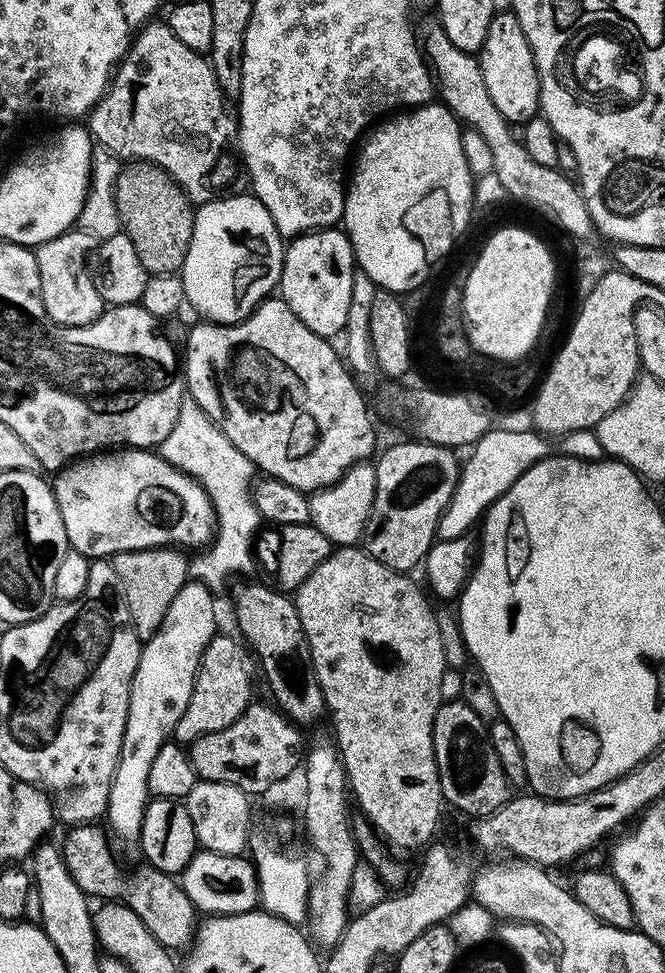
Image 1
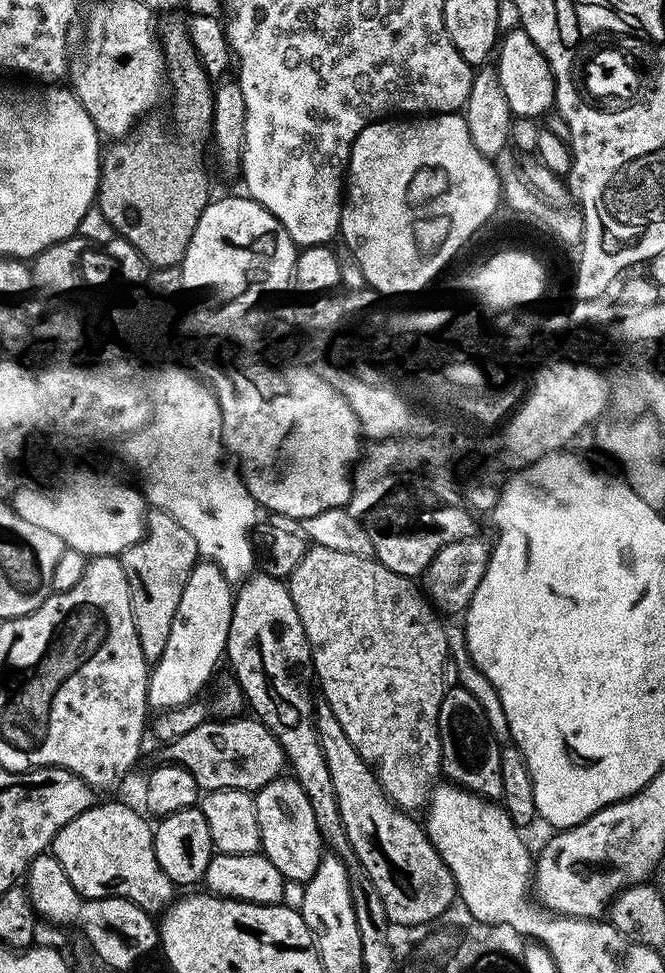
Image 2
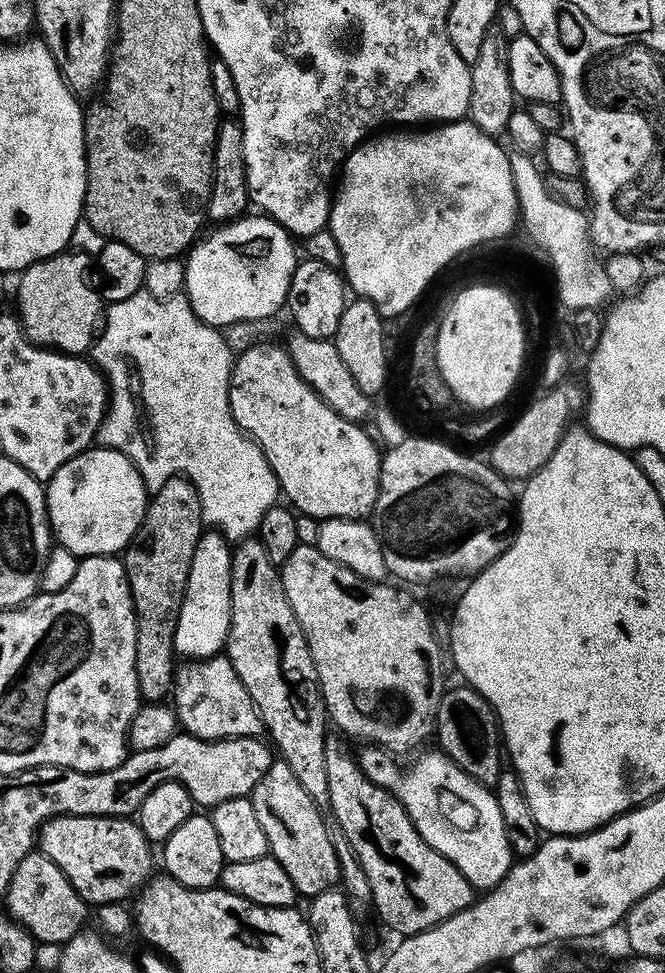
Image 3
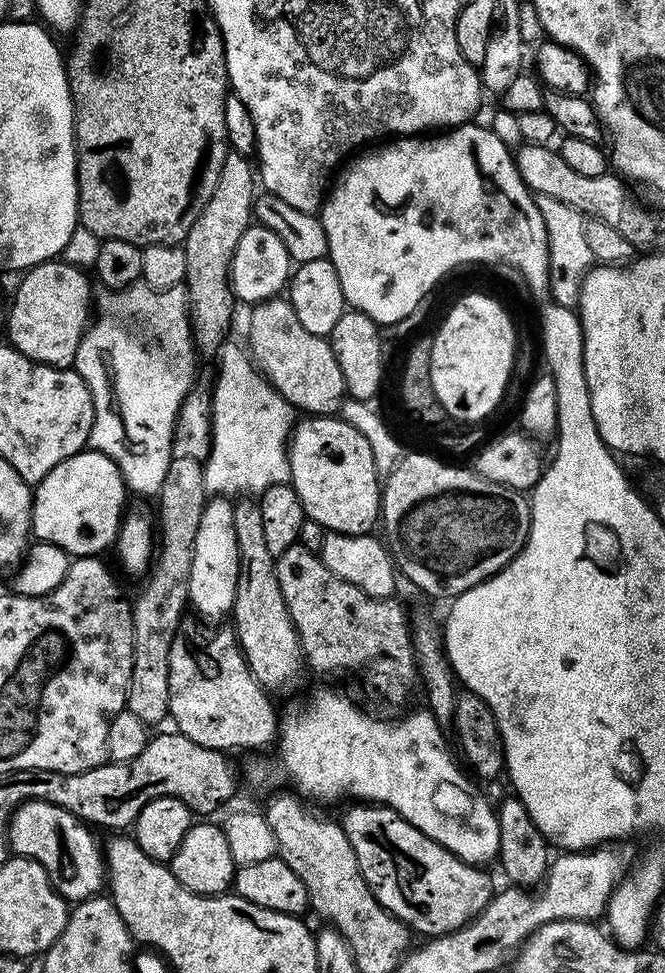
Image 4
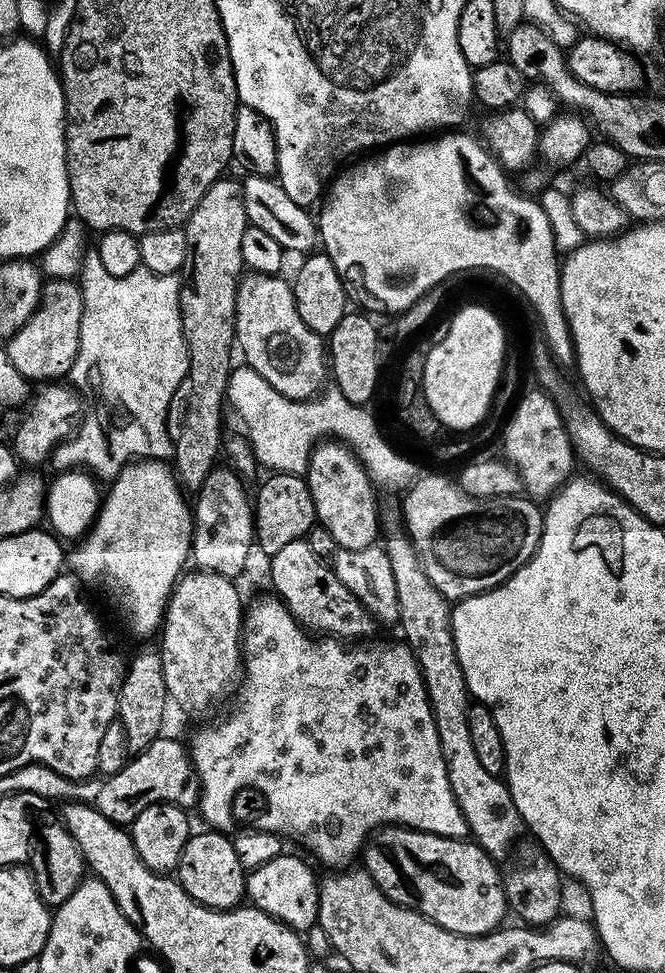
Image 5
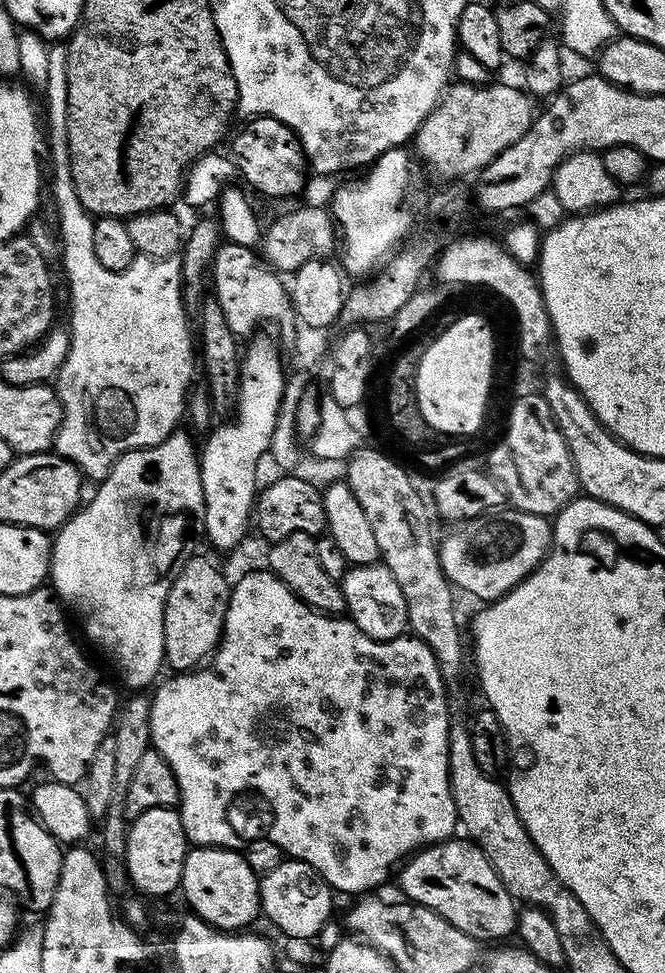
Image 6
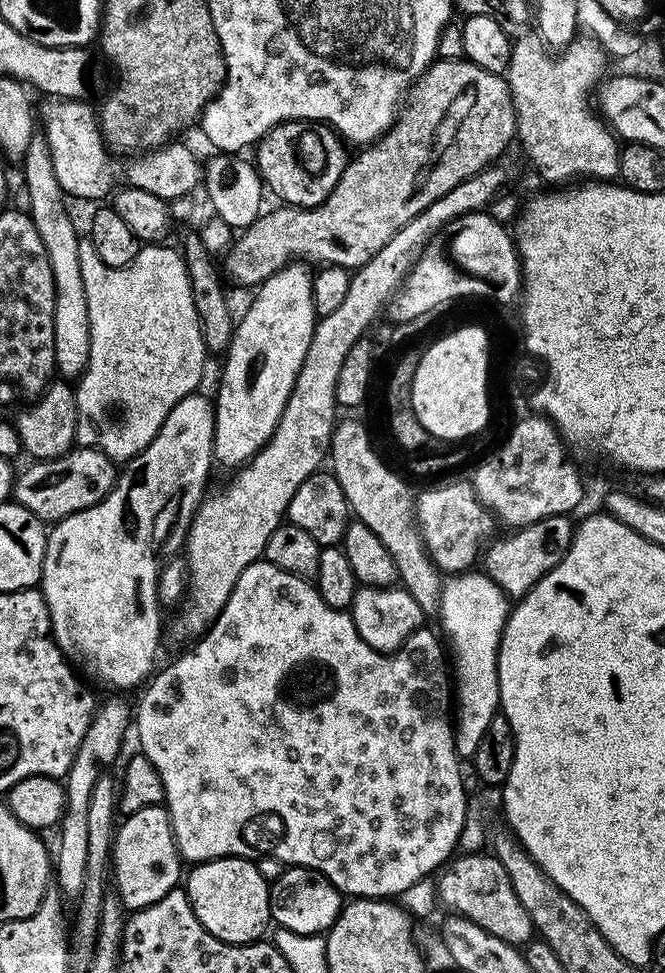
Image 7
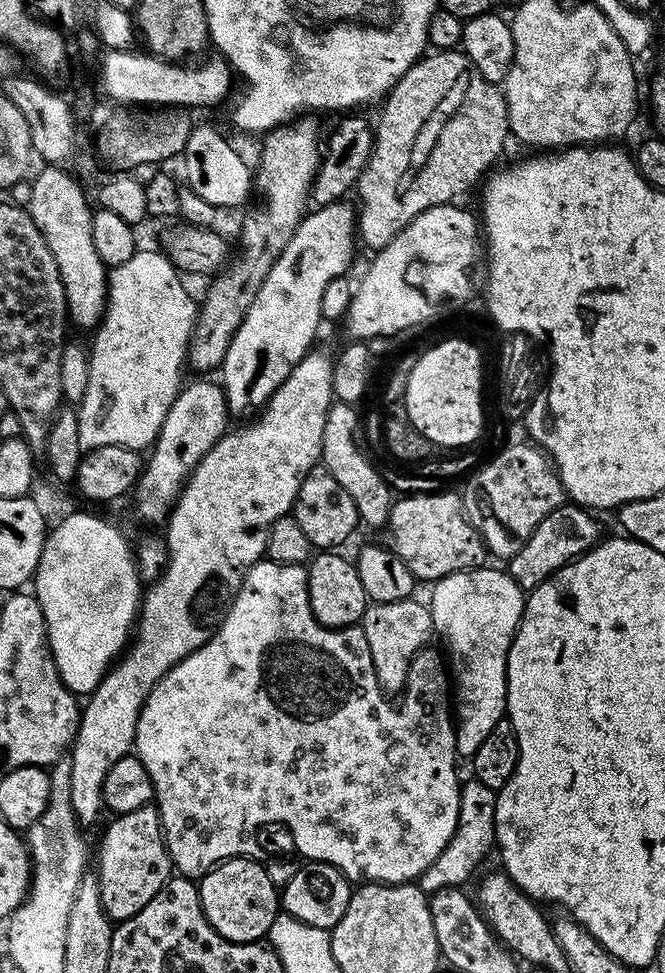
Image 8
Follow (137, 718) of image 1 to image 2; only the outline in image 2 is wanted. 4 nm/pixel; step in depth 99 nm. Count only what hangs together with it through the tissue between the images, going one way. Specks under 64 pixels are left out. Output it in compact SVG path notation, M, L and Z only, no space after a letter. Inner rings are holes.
M198 562L194 566L194 570L190 574L190 578L186 578L186 590L182 590L182 602L178 602L178 614L174 614L174 626L170 626L170 636L166 638L166 648L162 650L162 658L155 661L151 665L148 673L148 707L152 710L167 710L169 708L181 708L184 704L191 704L197 699L196 696L204 688L204 683L212 676L212 671L216 668L216 663L221 663L222 657L225 655L228 647L228 631L230 630L230 618L232 617L232 598L234 595L234 588L231 583L225 579L222 570L218 566L207 563Z

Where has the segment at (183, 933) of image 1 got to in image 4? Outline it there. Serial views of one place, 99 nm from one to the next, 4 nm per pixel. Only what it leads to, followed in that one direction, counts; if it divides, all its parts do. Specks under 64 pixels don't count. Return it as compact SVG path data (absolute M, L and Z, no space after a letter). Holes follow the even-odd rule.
M25 800L18 805L8 822L11 851L15 855L25 856L42 864L56 893L69 902L89 900L105 887L104 853L95 834L97 835L69 808L45 800Z

